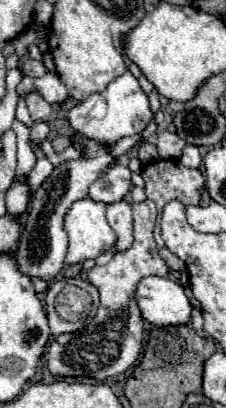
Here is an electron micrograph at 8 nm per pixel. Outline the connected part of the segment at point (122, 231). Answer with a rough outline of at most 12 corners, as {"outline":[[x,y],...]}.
{"outline":[[127,201],[107,207],[107,223],[117,235],[115,251],[133,243],[133,217]]}

